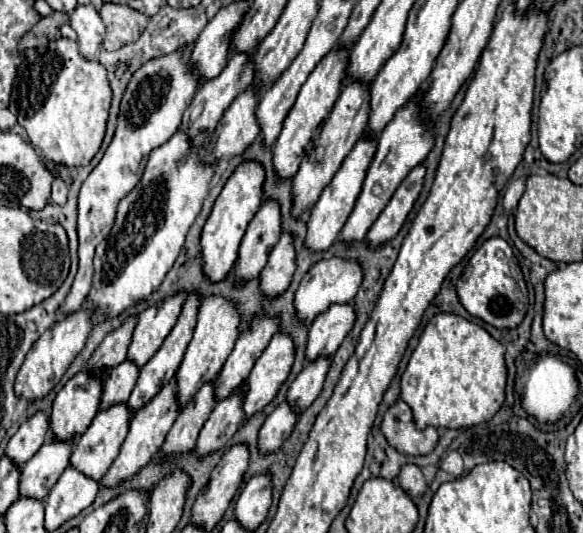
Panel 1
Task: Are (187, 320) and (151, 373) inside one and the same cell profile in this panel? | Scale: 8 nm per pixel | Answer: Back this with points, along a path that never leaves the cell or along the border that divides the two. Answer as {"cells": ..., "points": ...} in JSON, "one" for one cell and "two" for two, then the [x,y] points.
{"cells":"one","points":[[181,347],[158,365],[148,369]]}

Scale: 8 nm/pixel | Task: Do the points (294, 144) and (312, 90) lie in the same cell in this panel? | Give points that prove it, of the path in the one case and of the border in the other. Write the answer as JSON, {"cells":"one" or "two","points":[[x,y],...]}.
{"cells":"one","points":[[307,129]]}

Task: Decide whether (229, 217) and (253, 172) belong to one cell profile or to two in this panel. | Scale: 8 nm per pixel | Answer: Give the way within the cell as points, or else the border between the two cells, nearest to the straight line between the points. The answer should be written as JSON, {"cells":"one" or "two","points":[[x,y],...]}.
{"cells":"one","points":[[235,216],[250,190]]}

